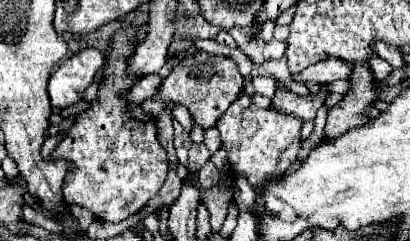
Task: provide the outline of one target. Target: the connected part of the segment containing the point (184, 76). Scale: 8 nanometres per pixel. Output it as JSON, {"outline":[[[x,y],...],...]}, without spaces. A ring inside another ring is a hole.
{"outline":[[[194,52],[192,56],[186,56],[162,82],[162,90],[154,94],[152,100],[146,100],[142,106],[146,110],[146,114],[150,116],[160,116],[164,100],[172,100],[176,104],[182,104],[190,110],[192,118],[196,120],[198,126],[202,126],[204,130],[216,126],[216,122],[220,120],[220,116],[228,110],[228,106],[236,100],[236,96],[240,96],[244,88],[244,78],[234,62],[234,58],[228,56],[220,56],[220,54],[210,54],[210,52]]]}

